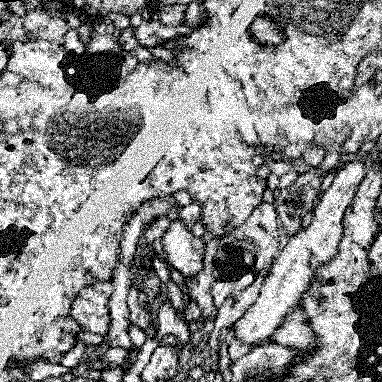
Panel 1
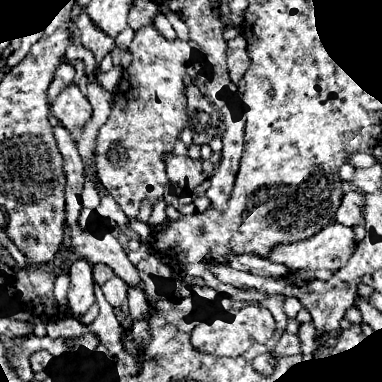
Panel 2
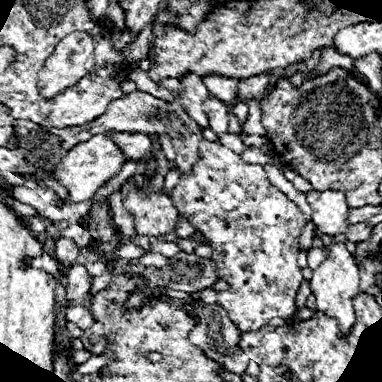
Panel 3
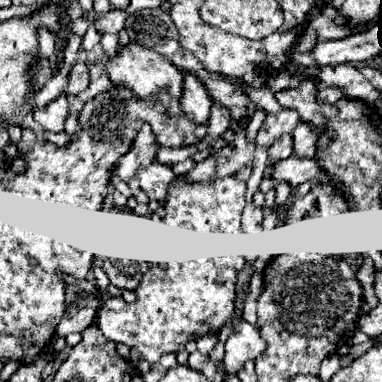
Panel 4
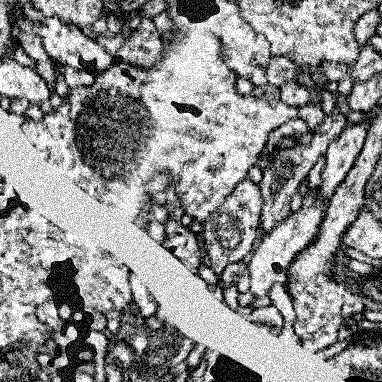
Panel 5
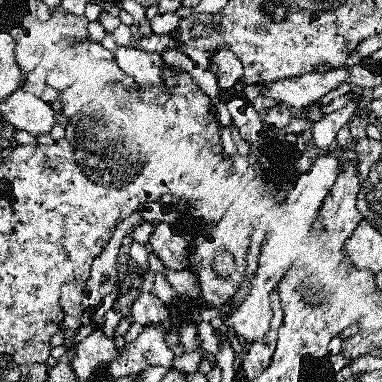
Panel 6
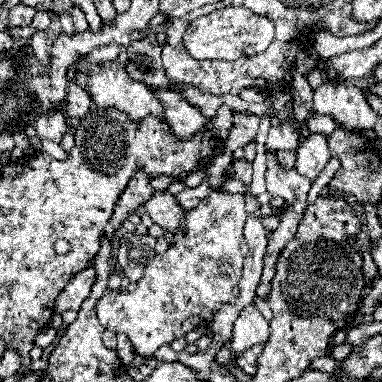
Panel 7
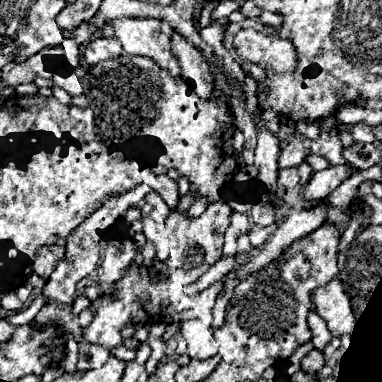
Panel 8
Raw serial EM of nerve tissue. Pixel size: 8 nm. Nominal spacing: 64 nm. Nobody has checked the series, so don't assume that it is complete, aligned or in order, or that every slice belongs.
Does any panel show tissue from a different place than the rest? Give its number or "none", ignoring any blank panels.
none

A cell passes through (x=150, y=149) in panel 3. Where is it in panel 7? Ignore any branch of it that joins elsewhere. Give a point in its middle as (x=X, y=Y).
(x=187, y=120)

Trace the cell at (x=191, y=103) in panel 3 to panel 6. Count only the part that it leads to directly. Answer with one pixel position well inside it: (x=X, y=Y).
(x=280, y=117)

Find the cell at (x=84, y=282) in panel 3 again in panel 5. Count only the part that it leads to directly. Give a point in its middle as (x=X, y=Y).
(x=10, y=80)

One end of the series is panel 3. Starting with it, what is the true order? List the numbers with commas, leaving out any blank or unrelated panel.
3, 4, 7, 2, 8, 6, 1, 5

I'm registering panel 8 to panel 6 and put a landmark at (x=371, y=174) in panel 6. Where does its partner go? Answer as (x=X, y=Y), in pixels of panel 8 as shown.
(x=358, y=232)

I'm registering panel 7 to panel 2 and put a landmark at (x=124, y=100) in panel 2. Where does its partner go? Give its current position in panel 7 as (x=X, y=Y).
(x=197, y=309)

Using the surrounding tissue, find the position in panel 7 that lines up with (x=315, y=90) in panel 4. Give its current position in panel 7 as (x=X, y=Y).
(x=314, y=113)

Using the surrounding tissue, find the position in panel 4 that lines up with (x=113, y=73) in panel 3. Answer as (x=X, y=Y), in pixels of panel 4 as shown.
(x=260, y=58)

